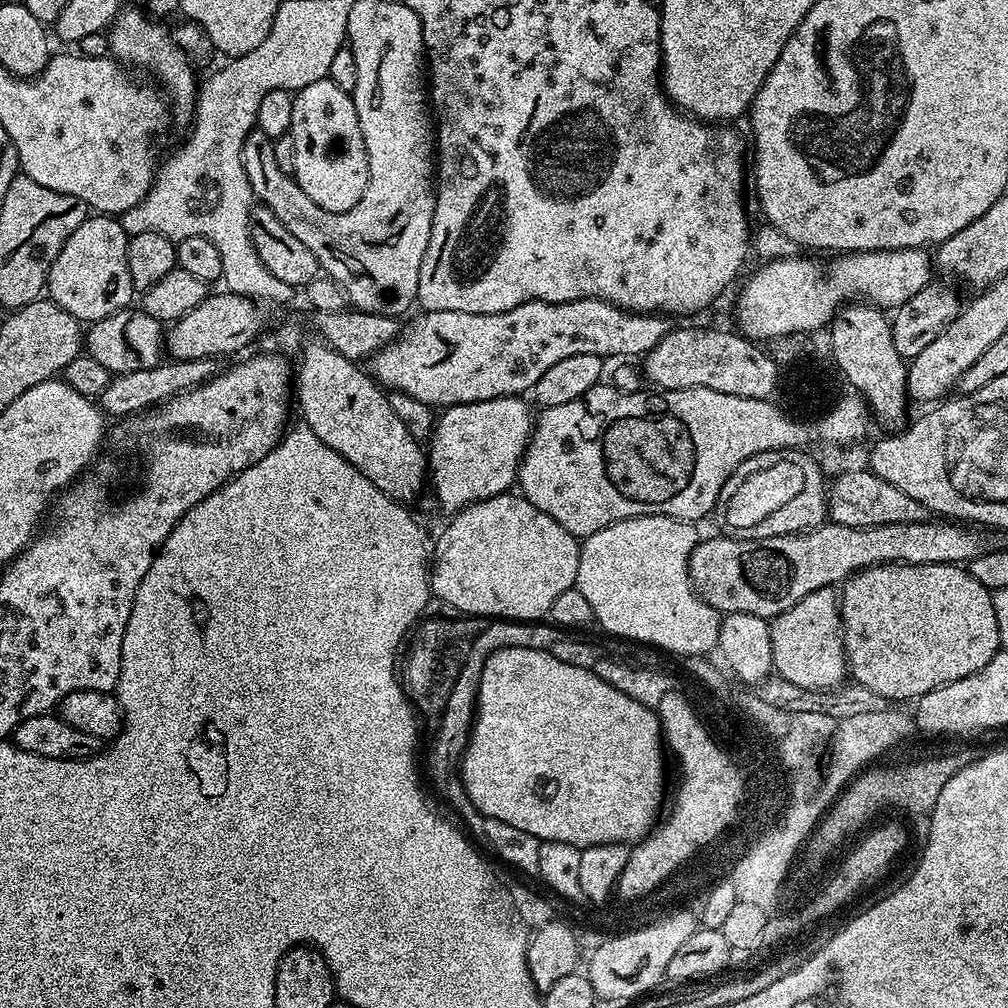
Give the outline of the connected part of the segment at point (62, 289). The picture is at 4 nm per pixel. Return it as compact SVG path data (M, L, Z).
M89 215L88 219L82 222L82 226L78 226L78 230L74 230L70 238L66 238L58 258L54 258L48 271L47 299L55 302L62 310L66 310L66 314L70 314L81 322L101 320L129 307L133 303L131 300L132 296L134 297L134 289L130 282L130 268L126 266L128 237L126 230L122 230L120 221L115 215Z

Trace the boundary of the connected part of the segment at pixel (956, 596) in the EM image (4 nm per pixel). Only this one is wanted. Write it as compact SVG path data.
M876 564L873 568L863 568L861 572L848 577L839 589L838 599L844 638L844 657L848 660L851 679L855 683L866 686L866 690L874 690L874 694L878 694L886 702L892 702L892 700L912 702L925 696L930 690L941 688L950 682L958 682L958 678L966 678L982 670L982 666L986 666L986 662L990 662L990 658L994 658L1002 648L998 634L998 620L992 605L992 592L978 583L969 574L967 567L959 564Z

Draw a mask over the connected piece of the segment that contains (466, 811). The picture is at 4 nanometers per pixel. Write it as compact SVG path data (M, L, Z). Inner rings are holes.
M494 620L485 625L478 638L471 644L466 662L463 663L462 671L438 720L438 723L440 723L438 732L432 740L432 748L428 752L428 774L439 798L449 805L452 810L455 809L475 832L482 830L485 817L470 802L464 784L459 779L457 764L464 754L465 746L468 745L474 719L477 688L481 682L481 674L485 668L486 658L498 649L542 649L549 651L553 644L563 637L563 631L548 622ZM450 788L458 788L458 790L454 790L454 798L452 798L452 794L449 794Z

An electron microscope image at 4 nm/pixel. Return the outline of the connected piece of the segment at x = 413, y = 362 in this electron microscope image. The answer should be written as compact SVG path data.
M531 300L502 314L462 314L458 310L438 310L419 315L397 331L392 343L376 352L374 376L385 389L405 392L410 398L431 405L436 410L450 408L453 404L520 396L534 387L538 378L542 378L542 374L546 374L554 362L562 362L562 358L570 358L574 354L643 358L670 331L670 324L664 321L667 319L663 315L627 312L604 300L575 300L557 304Z

